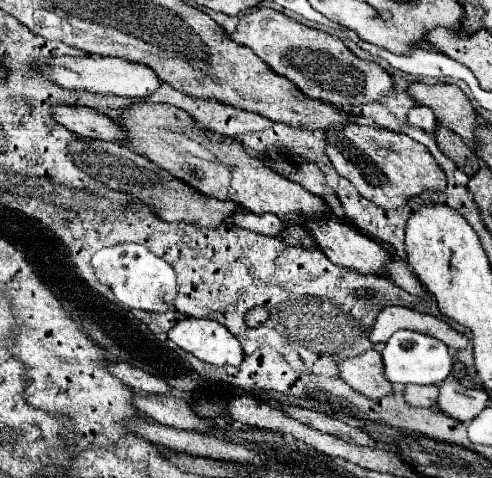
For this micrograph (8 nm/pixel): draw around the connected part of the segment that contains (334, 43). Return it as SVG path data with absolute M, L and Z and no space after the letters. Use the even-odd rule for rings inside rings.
M259 8L241 16L231 40L251 48L273 72L289 78L305 96L337 108L369 104L393 92L391 76L377 62L357 58L339 38L309 28L271 8Z

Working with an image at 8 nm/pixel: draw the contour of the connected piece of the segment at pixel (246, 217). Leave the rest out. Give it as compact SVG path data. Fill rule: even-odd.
M237 212L237 216L233 218L235 224L239 224L241 228L247 228L255 234L263 234L263 236L279 236L285 228L285 224L277 218L277 216L257 216L253 212Z

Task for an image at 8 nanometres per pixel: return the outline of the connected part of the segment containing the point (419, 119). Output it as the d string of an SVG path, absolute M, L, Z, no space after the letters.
M415 106L415 108L411 108L407 118L409 118L409 124L411 124L411 126L417 126L417 128L421 128L421 130L425 130L425 132L435 132L435 128L437 128L437 118L435 118L435 114L433 114L429 108L425 108L425 106Z

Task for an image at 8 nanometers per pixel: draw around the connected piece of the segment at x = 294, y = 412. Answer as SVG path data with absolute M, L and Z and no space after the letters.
M283 406L283 412L287 412L291 418L301 420L303 424L309 424L315 430L329 432L329 434L341 438L341 440L351 442L351 444L375 446L375 442L363 430L359 430L355 426L349 426L347 422L331 418L327 414L321 414L321 412L315 412L315 410L307 410L307 408L299 408L299 406Z

